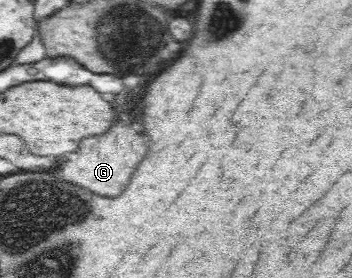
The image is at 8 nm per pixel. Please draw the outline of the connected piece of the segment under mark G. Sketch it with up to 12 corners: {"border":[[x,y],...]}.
{"border":[[114,128],[84,140],[60,178],[114,198],[144,156],[142,138]]}

